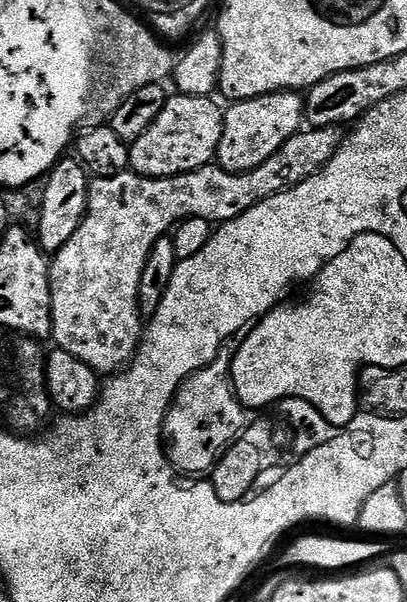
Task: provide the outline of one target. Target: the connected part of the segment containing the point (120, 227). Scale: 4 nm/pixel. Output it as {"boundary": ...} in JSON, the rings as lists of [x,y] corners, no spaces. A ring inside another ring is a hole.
{"boundary":[[[306,127],[287,138],[287,142],[283,142],[283,146],[279,146],[279,150],[275,150],[275,154],[271,154],[271,158],[267,158],[263,166],[255,166],[255,170],[228,172],[220,166],[206,166],[182,176],[160,178],[139,176],[136,172],[128,170],[115,177],[94,179],[89,185],[87,214],[79,230],[71,234],[71,242],[67,242],[67,246],[58,250],[49,266],[53,315],[51,340],[54,340],[52,343],[67,354],[75,354],[79,362],[91,366],[98,374],[120,372],[133,359],[141,344],[143,317],[139,306],[139,282],[143,278],[143,266],[147,266],[151,246],[155,246],[161,236],[191,216],[198,216],[210,222],[233,220],[251,210],[251,206],[299,186],[299,182],[311,178],[323,166],[327,166],[327,162],[331,162],[342,139],[343,132],[340,127]]]}

